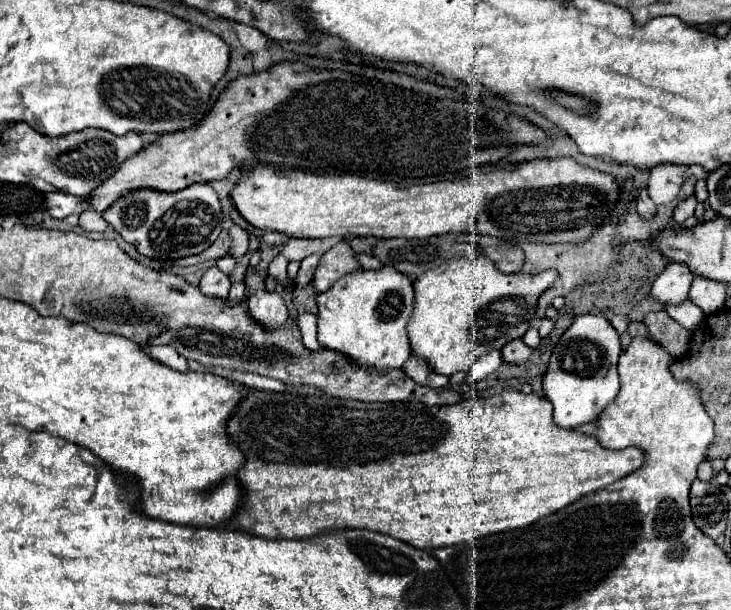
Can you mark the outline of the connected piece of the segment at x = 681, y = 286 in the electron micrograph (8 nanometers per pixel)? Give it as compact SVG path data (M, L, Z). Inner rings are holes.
M670 262L666 270L652 284L652 298L662 304L680 304L688 298L692 280L696 276L682 262Z

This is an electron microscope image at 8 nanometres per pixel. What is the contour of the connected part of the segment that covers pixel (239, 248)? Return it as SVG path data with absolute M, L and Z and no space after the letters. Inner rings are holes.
M232 225L229 229L229 236L232 240L231 255L236 260L243 257L249 251L249 238L245 230L237 225Z

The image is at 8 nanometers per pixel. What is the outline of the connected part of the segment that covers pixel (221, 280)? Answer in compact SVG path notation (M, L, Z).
M216 266L208 268L204 272L204 276L200 278L200 290L206 296L218 296L218 298L228 298L228 290L230 290L230 278L218 270Z

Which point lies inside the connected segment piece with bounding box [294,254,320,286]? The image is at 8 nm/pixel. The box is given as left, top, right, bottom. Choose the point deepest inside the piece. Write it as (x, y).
(308, 265)

